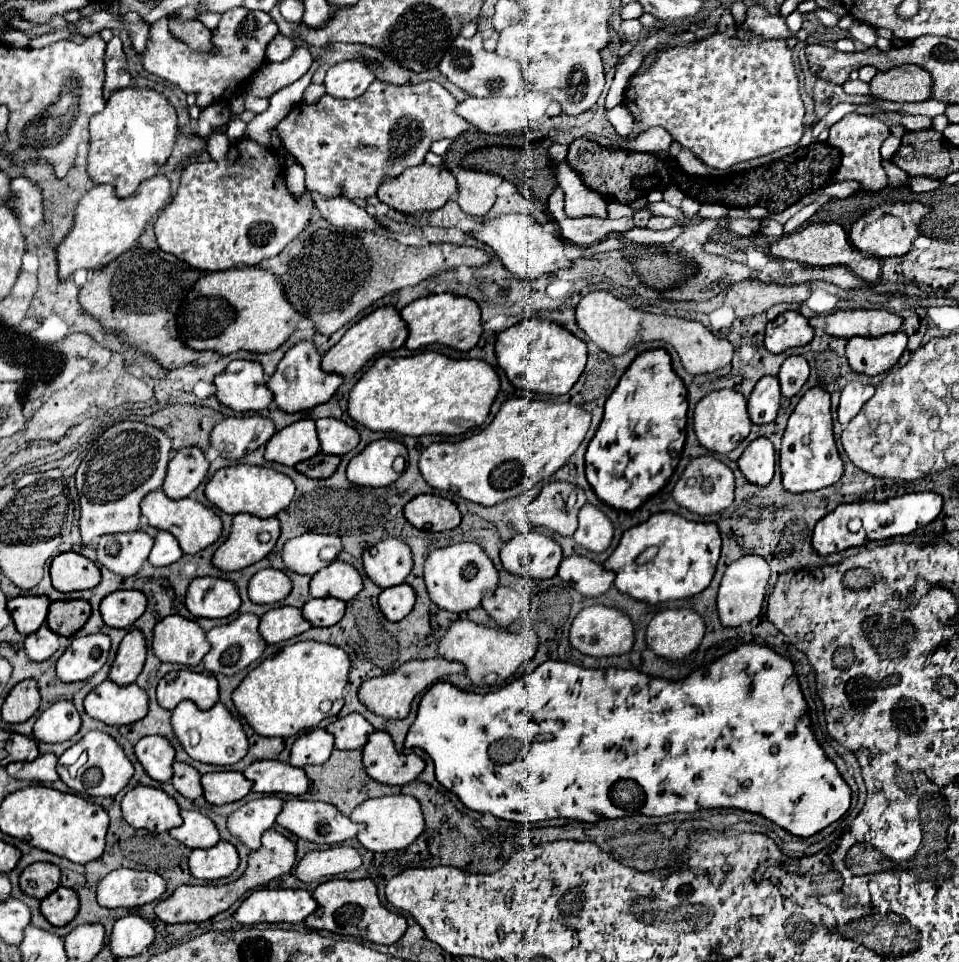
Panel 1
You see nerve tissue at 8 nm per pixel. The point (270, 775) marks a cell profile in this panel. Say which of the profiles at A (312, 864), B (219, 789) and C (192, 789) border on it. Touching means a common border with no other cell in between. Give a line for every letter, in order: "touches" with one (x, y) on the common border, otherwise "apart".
A: apart
B: touches (248, 779)
C: apart

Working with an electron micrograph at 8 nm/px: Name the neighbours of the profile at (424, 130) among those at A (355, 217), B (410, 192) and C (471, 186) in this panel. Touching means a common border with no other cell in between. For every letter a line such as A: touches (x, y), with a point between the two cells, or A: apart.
A: touches (331, 196)
B: touches (397, 175)
C: apart

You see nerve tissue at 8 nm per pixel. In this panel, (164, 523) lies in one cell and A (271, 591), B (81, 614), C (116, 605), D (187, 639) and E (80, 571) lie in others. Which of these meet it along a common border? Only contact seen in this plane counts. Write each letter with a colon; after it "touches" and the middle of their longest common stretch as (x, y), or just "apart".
A: apart
B: apart
C: apart
D: apart
E: apart

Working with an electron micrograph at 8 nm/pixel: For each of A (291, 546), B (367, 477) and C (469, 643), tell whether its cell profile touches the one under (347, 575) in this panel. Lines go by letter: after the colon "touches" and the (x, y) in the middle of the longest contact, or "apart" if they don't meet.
A: touches (320, 569)
B: apart
C: apart

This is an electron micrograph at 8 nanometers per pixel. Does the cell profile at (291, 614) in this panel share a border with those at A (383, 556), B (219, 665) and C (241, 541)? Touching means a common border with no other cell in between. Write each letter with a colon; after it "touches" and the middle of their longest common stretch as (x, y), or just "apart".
A: apart
B: touches (259, 632)
C: apart

